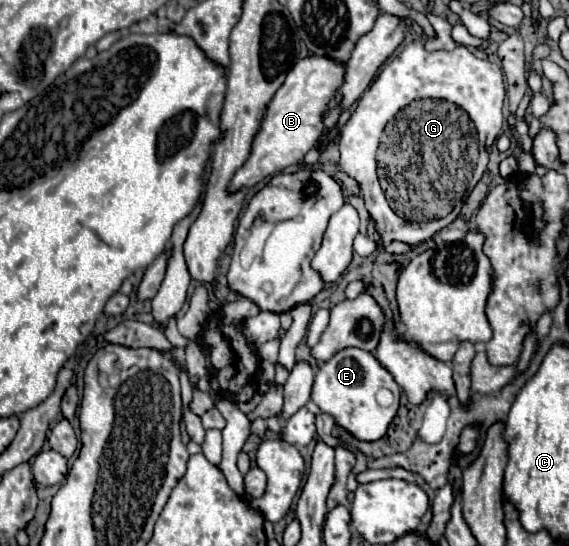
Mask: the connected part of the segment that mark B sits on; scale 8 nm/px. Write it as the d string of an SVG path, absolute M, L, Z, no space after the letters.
M310 56L300 60L286 76L284 84L278 88L274 98L268 104L266 116L258 134L254 136L250 158L230 180L228 192L238 192L242 188L254 188L260 180L282 172L284 168L298 164L304 154L316 144L316 138L322 132L322 112L332 100L334 92L342 84L342 64L334 64L322 56Z

